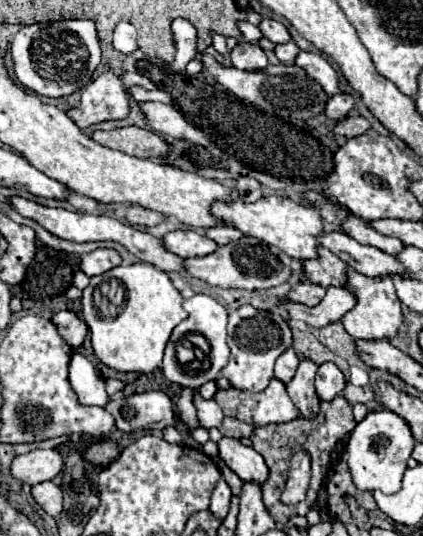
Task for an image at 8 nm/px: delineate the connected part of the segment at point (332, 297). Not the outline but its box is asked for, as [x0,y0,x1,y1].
[284,286,356,328]

